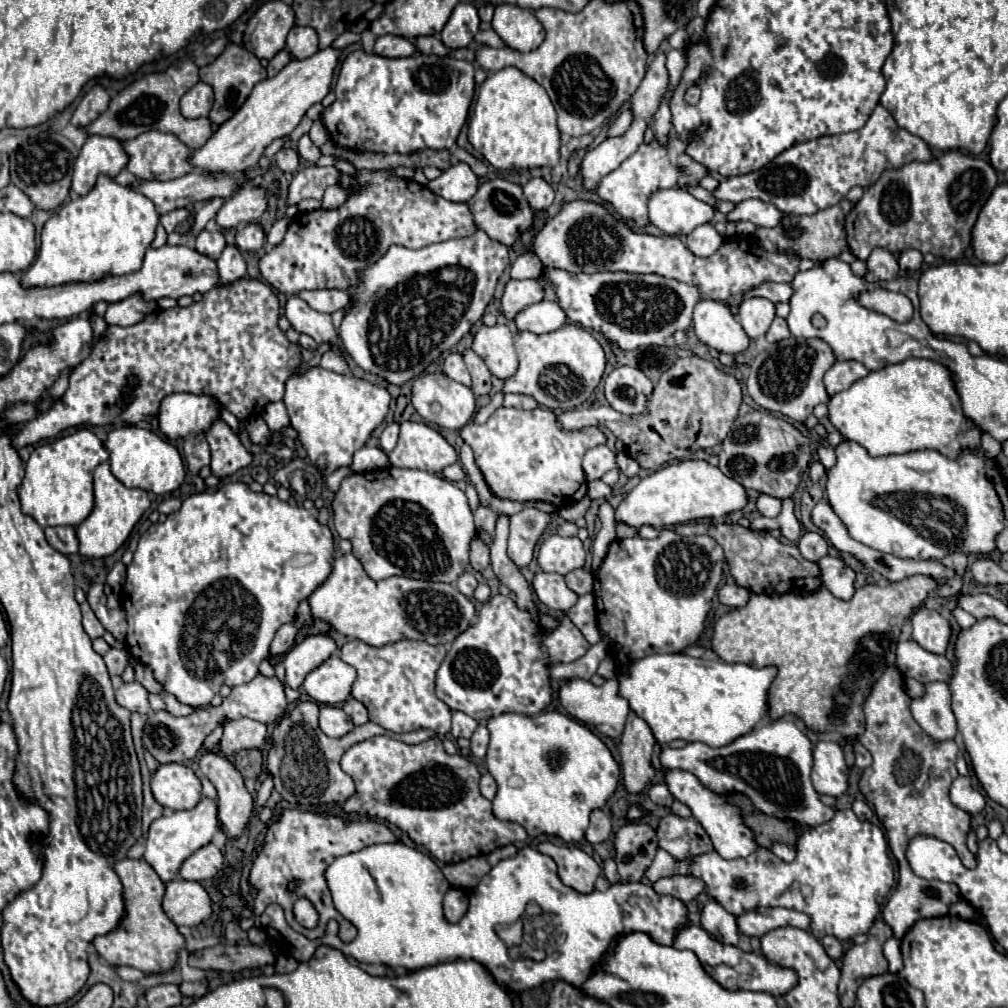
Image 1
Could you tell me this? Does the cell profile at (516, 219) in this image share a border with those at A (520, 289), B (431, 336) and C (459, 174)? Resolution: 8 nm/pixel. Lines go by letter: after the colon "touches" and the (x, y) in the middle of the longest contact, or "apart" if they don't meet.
A: apart
B: touches (493, 238)
C: touches (475, 192)

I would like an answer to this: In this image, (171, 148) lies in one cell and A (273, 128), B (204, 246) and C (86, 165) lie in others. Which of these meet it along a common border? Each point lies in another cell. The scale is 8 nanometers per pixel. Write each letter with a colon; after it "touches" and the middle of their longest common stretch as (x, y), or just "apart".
A: touches (190, 161)
B: apart
C: touches (126, 152)

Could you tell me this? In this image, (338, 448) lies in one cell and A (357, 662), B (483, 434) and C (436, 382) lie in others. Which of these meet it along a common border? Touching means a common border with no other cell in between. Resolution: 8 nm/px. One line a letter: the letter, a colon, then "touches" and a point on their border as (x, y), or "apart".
A: apart
B: apart
C: apart

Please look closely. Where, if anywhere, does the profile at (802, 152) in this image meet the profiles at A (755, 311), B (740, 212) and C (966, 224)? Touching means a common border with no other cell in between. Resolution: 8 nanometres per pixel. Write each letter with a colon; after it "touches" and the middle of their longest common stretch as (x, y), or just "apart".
A: apart
B: touches (762, 201)
C: touches (898, 167)

